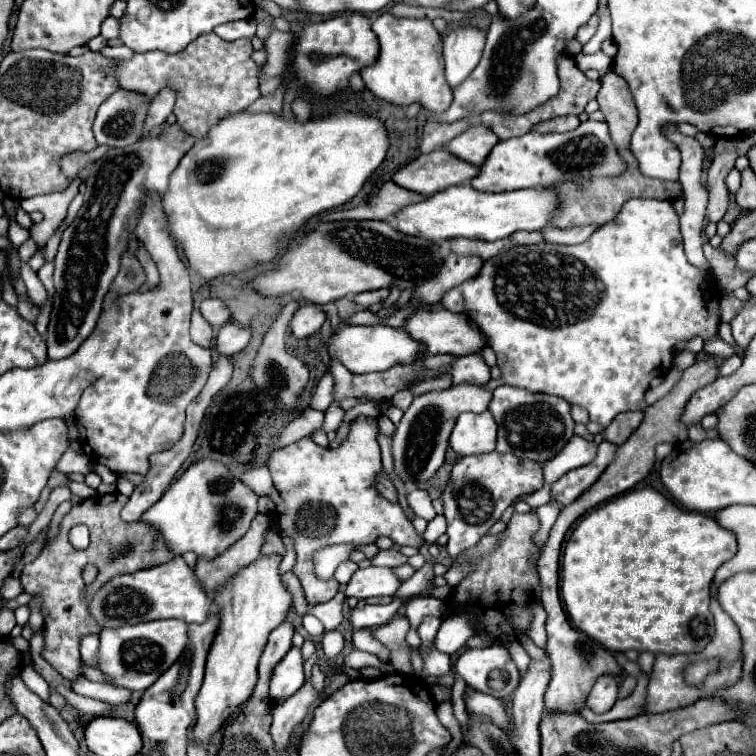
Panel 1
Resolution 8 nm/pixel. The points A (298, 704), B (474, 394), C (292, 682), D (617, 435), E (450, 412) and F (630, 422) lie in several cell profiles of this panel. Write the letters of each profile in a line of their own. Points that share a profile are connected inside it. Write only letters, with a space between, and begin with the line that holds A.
A
B E
C
D F

